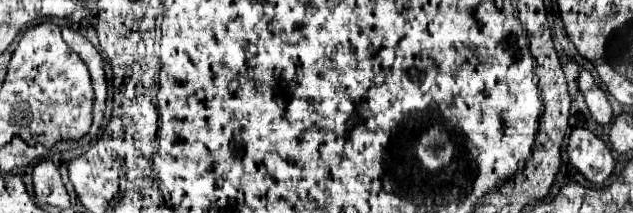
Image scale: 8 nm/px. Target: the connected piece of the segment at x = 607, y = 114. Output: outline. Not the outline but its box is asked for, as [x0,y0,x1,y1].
[579,72,613,124]

